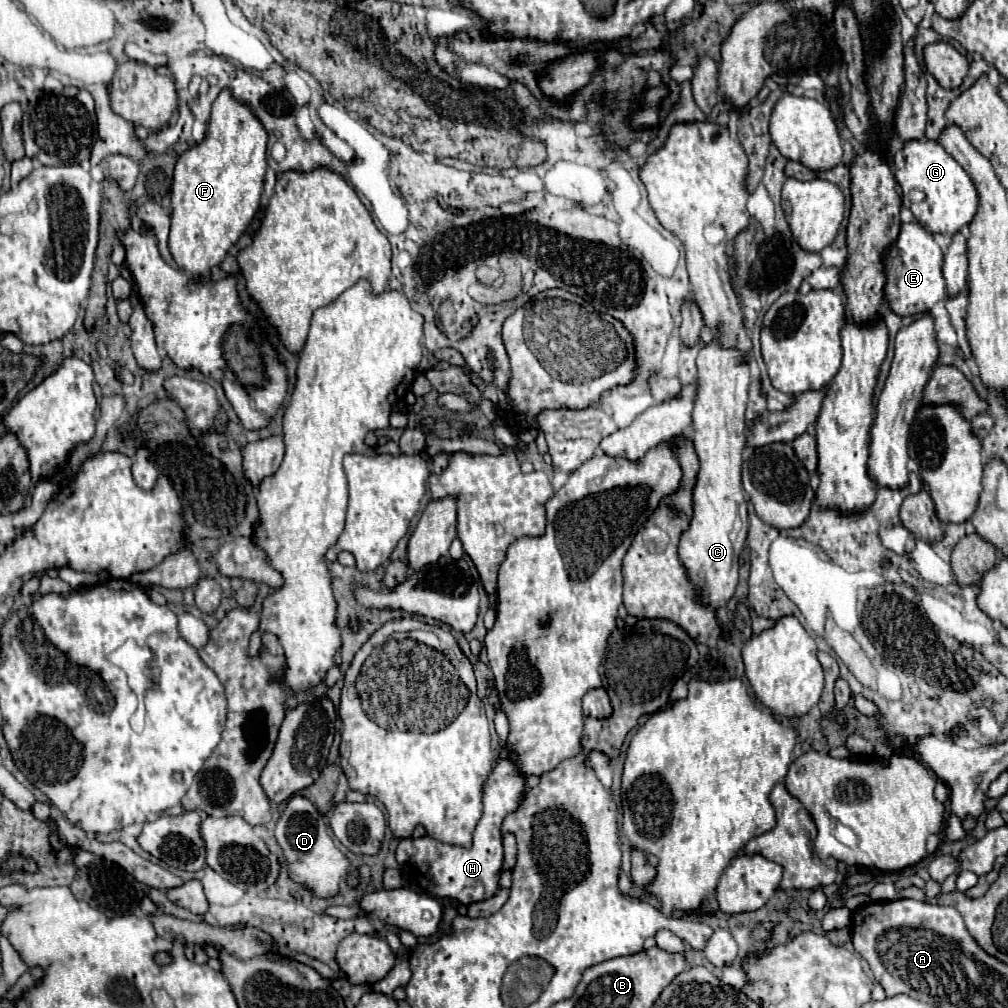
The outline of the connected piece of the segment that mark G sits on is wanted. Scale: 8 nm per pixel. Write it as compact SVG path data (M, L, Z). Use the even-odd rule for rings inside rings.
M928 138L904 142L904 146L892 154L892 172L902 188L904 206L910 208L914 218L932 234L940 232L952 236L974 218L978 208L976 188L964 168L942 148L940 142ZM910 190L922 190L926 194L926 204L910 204Z

